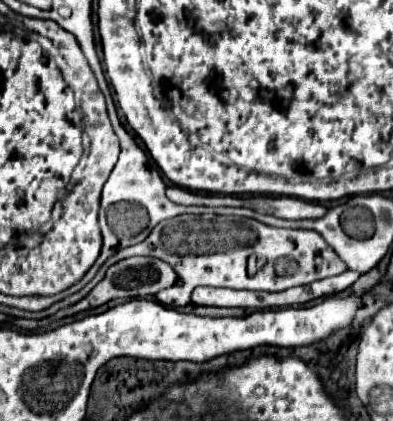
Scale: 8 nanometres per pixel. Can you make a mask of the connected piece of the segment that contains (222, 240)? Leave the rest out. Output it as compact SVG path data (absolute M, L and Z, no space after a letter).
M182 214L162 220L144 242L118 250L116 260L128 256L156 256L174 268L180 284L164 288L154 296L160 304L174 308L190 304L190 294L196 286L280 292L348 270L338 254L314 230L272 228L250 218L212 214Z

